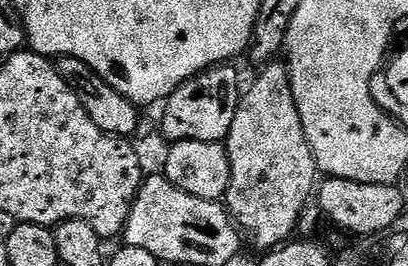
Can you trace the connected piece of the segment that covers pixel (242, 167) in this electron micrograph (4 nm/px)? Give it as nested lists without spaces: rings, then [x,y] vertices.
[[[269,62],[257,72],[260,73],[257,74],[256,81],[249,88],[247,85],[246,91],[240,97],[240,105],[234,114],[234,126],[230,126],[230,134],[226,141],[232,171],[226,197],[226,211],[235,220],[241,233],[247,239],[248,236],[252,239],[254,247],[260,248],[259,250],[271,250],[279,248],[293,235],[291,232],[295,230],[308,199],[311,196],[313,199],[314,189],[318,184],[318,169],[294,100],[287,63]]]

